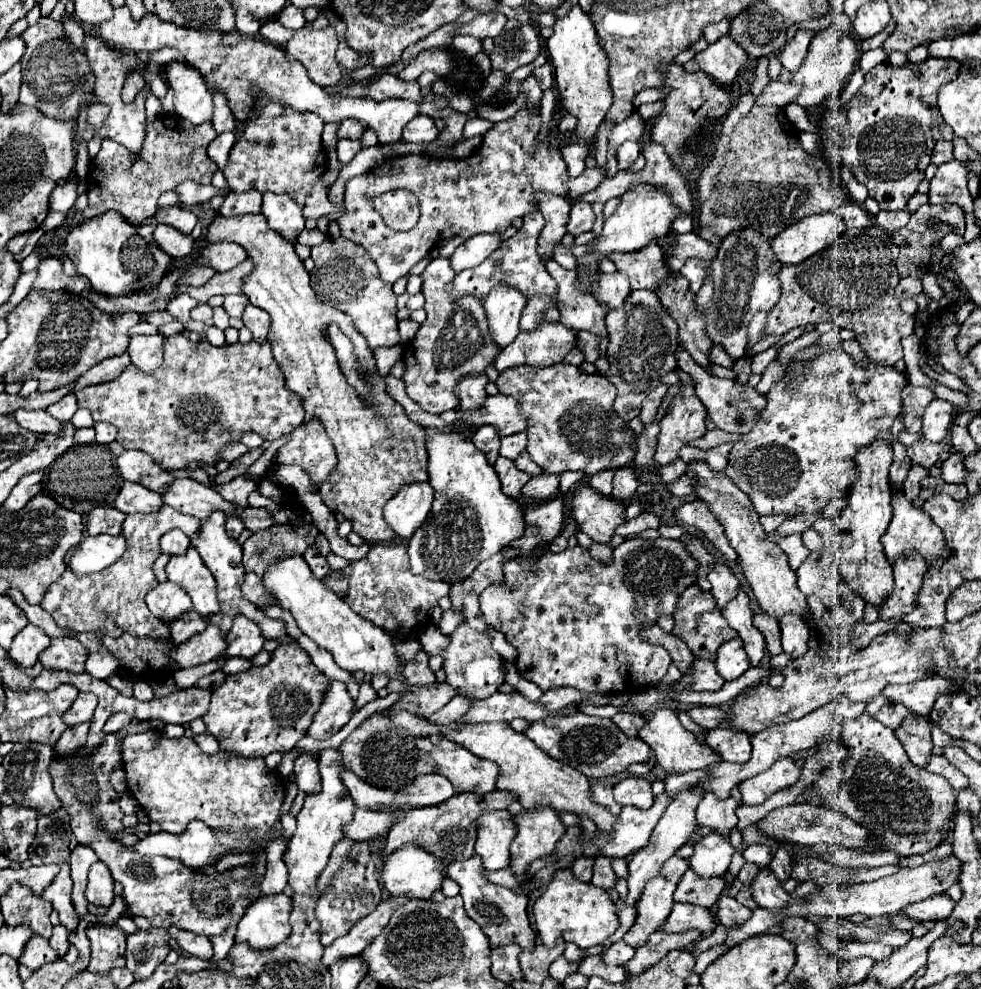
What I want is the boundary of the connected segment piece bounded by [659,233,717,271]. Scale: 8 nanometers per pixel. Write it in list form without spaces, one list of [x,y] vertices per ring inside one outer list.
[[[697,233],[677,235],[675,239],[661,237],[659,241],[671,241],[671,255],[669,255],[667,263],[673,271],[679,271],[689,257],[697,257],[697,259],[705,259],[705,261],[717,257],[717,245],[711,245],[707,239],[699,237]]]

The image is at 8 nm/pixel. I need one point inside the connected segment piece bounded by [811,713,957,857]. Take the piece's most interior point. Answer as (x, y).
(909, 810)

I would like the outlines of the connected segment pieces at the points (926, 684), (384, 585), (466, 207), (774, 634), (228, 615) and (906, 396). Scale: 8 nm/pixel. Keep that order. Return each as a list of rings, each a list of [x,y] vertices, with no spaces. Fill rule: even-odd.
[[[929,677],[923,681],[915,681],[909,685],[889,685],[883,691],[883,697],[891,703],[903,703],[907,709],[911,709],[917,715],[927,715],[937,701],[939,695],[945,693],[959,693],[961,687],[955,683],[941,679],[941,677]]]
[[[371,545],[369,555],[361,561],[349,563],[349,567],[343,569],[343,575],[349,577],[349,607],[387,633],[397,631],[403,635],[415,635],[417,629],[421,631],[427,625],[429,613],[437,601],[449,593],[447,583],[429,581],[409,571],[409,555],[405,545]]]
[[[523,107],[521,111],[517,111],[515,117],[511,117],[509,121],[497,123],[491,131],[487,131],[483,135],[483,145],[481,145],[479,153],[473,153],[467,159],[435,159],[435,157],[427,157],[427,155],[403,155],[403,157],[385,161],[383,165],[371,169],[365,175],[349,179],[345,185],[347,213],[339,221],[339,229],[343,233],[343,237],[365,247],[369,251],[371,259],[375,261],[375,265],[379,267],[381,279],[387,283],[395,283],[399,277],[407,275],[409,269],[419,259],[427,257],[431,247],[435,247],[444,239],[452,237],[469,239],[479,233],[503,233],[511,225],[513,219],[525,217],[527,213],[537,209],[537,201],[535,201],[537,191],[553,193],[553,195],[561,195],[561,197],[569,195],[569,191],[565,189],[567,187],[565,185],[567,169],[565,169],[565,161],[563,161],[559,149],[553,145],[547,145],[547,143],[537,143],[535,153],[531,153],[531,147],[539,135],[539,129],[541,129],[539,111],[535,107]],[[363,187],[367,187],[371,191],[369,193],[371,197],[378,197],[387,191],[393,191],[393,189],[407,189],[411,193],[419,193],[419,223],[411,231],[405,231],[405,233],[397,233],[397,231],[389,229],[381,221],[381,215],[371,205],[365,207],[365,203],[361,201]]]
[[[757,611],[757,613],[755,613],[753,623],[755,623],[755,627],[763,633],[765,643],[767,643],[767,651],[769,651],[771,655],[779,655],[779,653],[783,653],[779,623],[777,623],[773,617],[769,617],[767,613],[763,613],[763,611]]]
[[[215,511],[215,513],[211,513],[209,519],[201,521],[201,535],[197,539],[193,539],[191,545],[199,551],[201,559],[205,561],[205,565],[209,567],[209,571],[213,573],[213,577],[217,581],[217,595],[219,595],[221,613],[205,617],[205,623],[207,625],[217,625],[221,629],[221,633],[227,633],[229,627],[231,627],[233,617],[243,613],[245,617],[249,617],[251,621],[255,621],[259,625],[259,629],[261,629],[261,633],[263,633],[265,639],[277,639],[277,643],[281,643],[281,645],[295,643],[295,639],[287,635],[283,621],[269,619],[261,609],[257,609],[251,601],[247,601],[241,595],[241,583],[245,579],[245,571],[243,571],[243,563],[241,563],[241,545],[235,539],[227,537],[227,533],[225,533],[225,515],[221,511]]]
[[[907,383],[905,389],[901,391],[901,399],[903,399],[901,417],[903,417],[905,429],[909,433],[919,433],[921,431],[921,413],[929,405],[929,401],[935,399],[933,391],[929,391],[927,387],[913,387]]]

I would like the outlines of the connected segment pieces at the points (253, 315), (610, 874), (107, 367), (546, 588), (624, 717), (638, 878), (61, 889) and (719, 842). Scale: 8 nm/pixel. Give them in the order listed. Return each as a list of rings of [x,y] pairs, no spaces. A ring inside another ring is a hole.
[[[247,305],[245,313],[243,313],[243,323],[245,327],[253,333],[255,341],[265,343],[267,341],[267,333],[269,333],[269,315],[263,309],[257,309],[253,305]]]
[[[597,857],[595,859],[595,867],[593,867],[593,879],[591,883],[595,887],[603,887],[603,889],[613,889],[617,883],[617,875],[611,867],[611,859],[609,857]]]
[[[125,351],[123,355],[117,355],[117,357],[109,357],[101,363],[97,363],[95,367],[91,367],[81,379],[77,379],[77,385],[73,389],[73,393],[85,385],[97,385],[97,383],[105,383],[105,381],[113,381],[117,379],[127,367],[131,365],[131,357],[129,353]]]
[[[627,539],[625,543],[621,543],[615,551],[613,551],[613,559],[611,563],[603,563],[597,561],[589,555],[589,549],[583,547],[575,547],[575,549],[565,549],[563,553],[545,553],[543,557],[537,559],[537,573],[527,573],[523,569],[521,557],[509,561],[503,567],[503,581],[501,583],[493,583],[489,585],[483,593],[481,593],[481,613],[483,619],[489,627],[505,633],[507,641],[517,649],[517,671],[523,679],[539,685],[543,691],[549,691],[553,687],[573,687],[581,693],[605,693],[605,695],[617,695],[617,693],[641,693],[645,689],[649,689],[649,685],[655,685],[657,681],[661,681],[667,673],[667,667],[671,663],[671,657],[665,649],[661,649],[661,645],[651,645],[647,641],[643,641],[639,637],[639,631],[643,629],[643,623],[655,623],[659,615],[671,615],[677,603],[677,597],[681,595],[681,591],[685,591],[685,587],[695,583],[695,573],[697,573],[697,561],[683,549],[683,545],[675,539],[655,539],[655,541],[647,541],[647,539]]]
[[[619,711],[619,713],[615,713],[613,717],[613,723],[621,729],[621,731],[625,731],[629,737],[637,737],[637,733],[639,733],[639,727],[643,727],[645,723],[645,719],[641,717],[641,715],[635,715],[635,713],[623,713],[623,711]]]
[[[689,771],[689,773],[685,773],[685,775],[667,775],[667,779],[665,779],[667,791],[669,791],[669,793],[671,793],[671,791],[679,791],[679,795],[677,795],[675,801],[667,807],[667,811],[663,813],[661,821],[657,823],[657,827],[655,827],[655,831],[653,831],[653,835],[651,835],[649,847],[643,849],[643,851],[639,851],[639,853],[635,853],[633,859],[631,859],[631,863],[629,863],[629,879],[627,879],[629,895],[627,895],[627,907],[625,907],[623,911],[619,911],[621,927],[613,933],[613,937],[609,937],[609,941],[605,941],[605,949],[607,949],[611,943],[623,939],[623,935],[631,929],[631,925],[633,925],[633,921],[635,921],[635,903],[637,903],[637,897],[641,895],[641,889],[645,887],[645,883],[647,883],[653,875],[659,873],[659,869],[663,867],[663,863],[665,863],[671,855],[675,855],[675,851],[677,851],[679,847],[683,847],[683,845],[687,843],[689,835],[693,833],[693,829],[695,829],[695,825],[697,825],[697,821],[695,821],[695,807],[697,807],[697,803],[703,799],[703,793],[701,793],[701,789],[699,789],[699,783],[705,781],[705,777],[707,777],[707,771]]]
[[[61,863],[61,873],[57,881],[53,881],[53,885],[49,885],[49,889],[43,893],[43,899],[53,905],[61,925],[65,925],[69,933],[73,933],[79,925],[79,917],[71,901],[71,889],[73,889],[73,881],[69,877],[69,863]]]
[[[709,833],[695,843],[695,853],[687,859],[687,863],[699,877],[725,875],[733,851],[735,849],[731,847],[729,839],[717,833]]]

